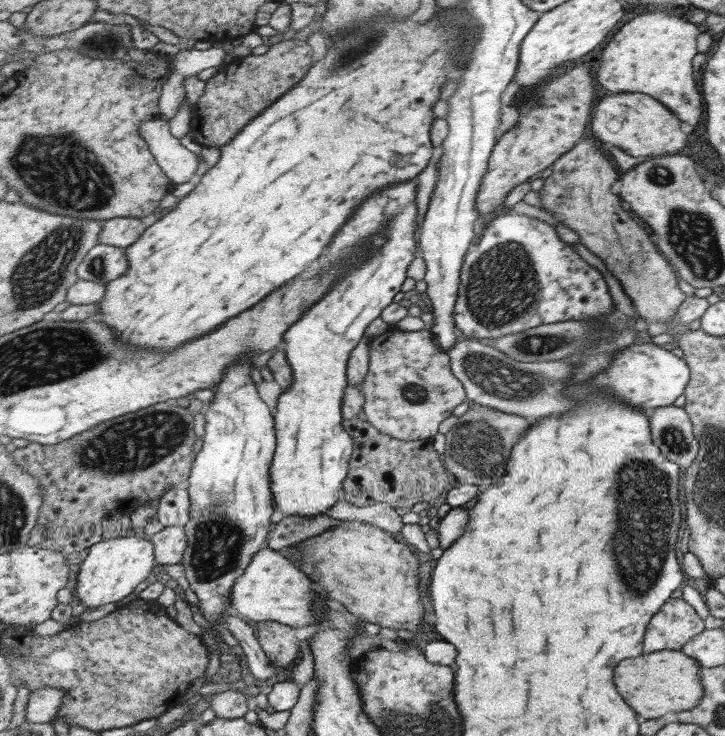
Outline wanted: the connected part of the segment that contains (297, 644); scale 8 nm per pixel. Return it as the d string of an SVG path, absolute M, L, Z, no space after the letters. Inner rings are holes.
M263 621L258 623L257 628L258 639L273 664L286 670L288 666L295 666L297 654L301 650L301 640L297 638L295 627Z

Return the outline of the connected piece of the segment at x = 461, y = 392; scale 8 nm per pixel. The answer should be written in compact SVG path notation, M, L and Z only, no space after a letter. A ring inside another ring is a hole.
M389 327L369 343L370 369L362 391L366 394L364 413L367 421L399 441L431 440L441 422L453 410L468 402L466 387L455 376L450 354L439 350L430 329L403 331Z

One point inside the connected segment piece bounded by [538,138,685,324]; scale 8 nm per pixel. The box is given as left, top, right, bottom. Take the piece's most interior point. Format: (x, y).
(578, 192)

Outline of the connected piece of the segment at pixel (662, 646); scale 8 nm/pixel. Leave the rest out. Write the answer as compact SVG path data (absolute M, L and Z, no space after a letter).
M671 598L650 620L647 627L645 652L680 650L703 630L701 618L681 598Z

